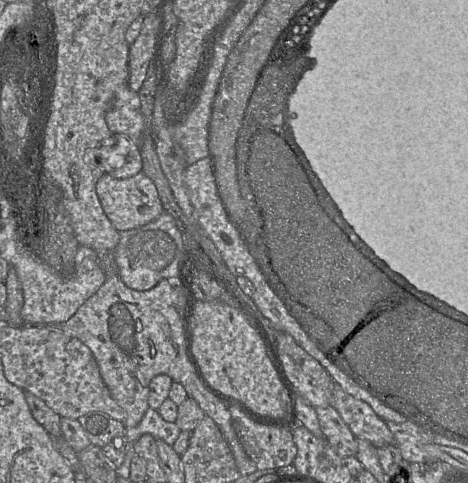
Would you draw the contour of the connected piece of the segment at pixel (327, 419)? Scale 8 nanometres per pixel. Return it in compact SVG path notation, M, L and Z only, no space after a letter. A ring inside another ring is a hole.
M331 405L316 407L323 436L333 450L341 457L356 456L358 439L351 432L338 411Z

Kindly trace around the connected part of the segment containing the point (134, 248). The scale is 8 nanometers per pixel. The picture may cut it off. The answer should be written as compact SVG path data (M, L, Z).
M163 211L155 220L138 228L120 232L115 249L115 261L122 282L129 288L145 291L153 288L162 279L177 278L179 282L195 265L197 253L191 248L192 232L179 228L175 218Z

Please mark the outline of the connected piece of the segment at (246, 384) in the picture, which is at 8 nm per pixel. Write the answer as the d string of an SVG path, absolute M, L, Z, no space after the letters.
M200 301L191 318L192 351L208 383L243 402L259 416L285 424L293 421L293 399L268 354L263 332L255 329L239 308Z

